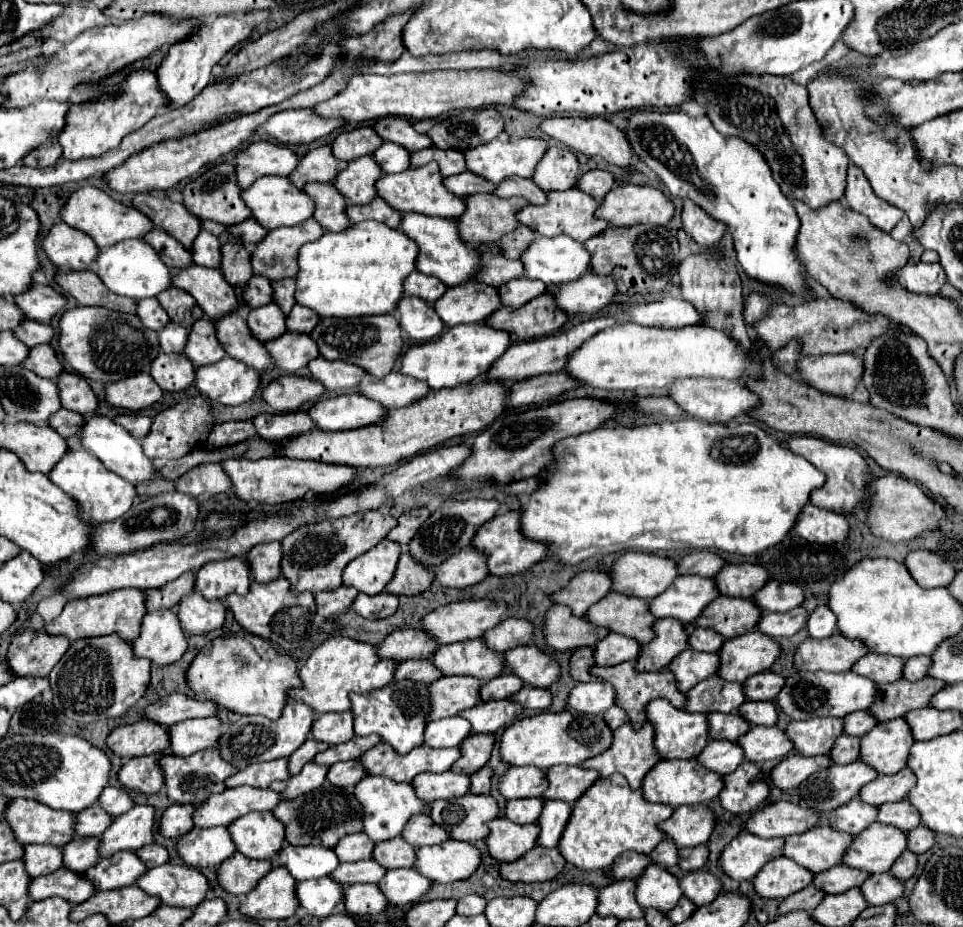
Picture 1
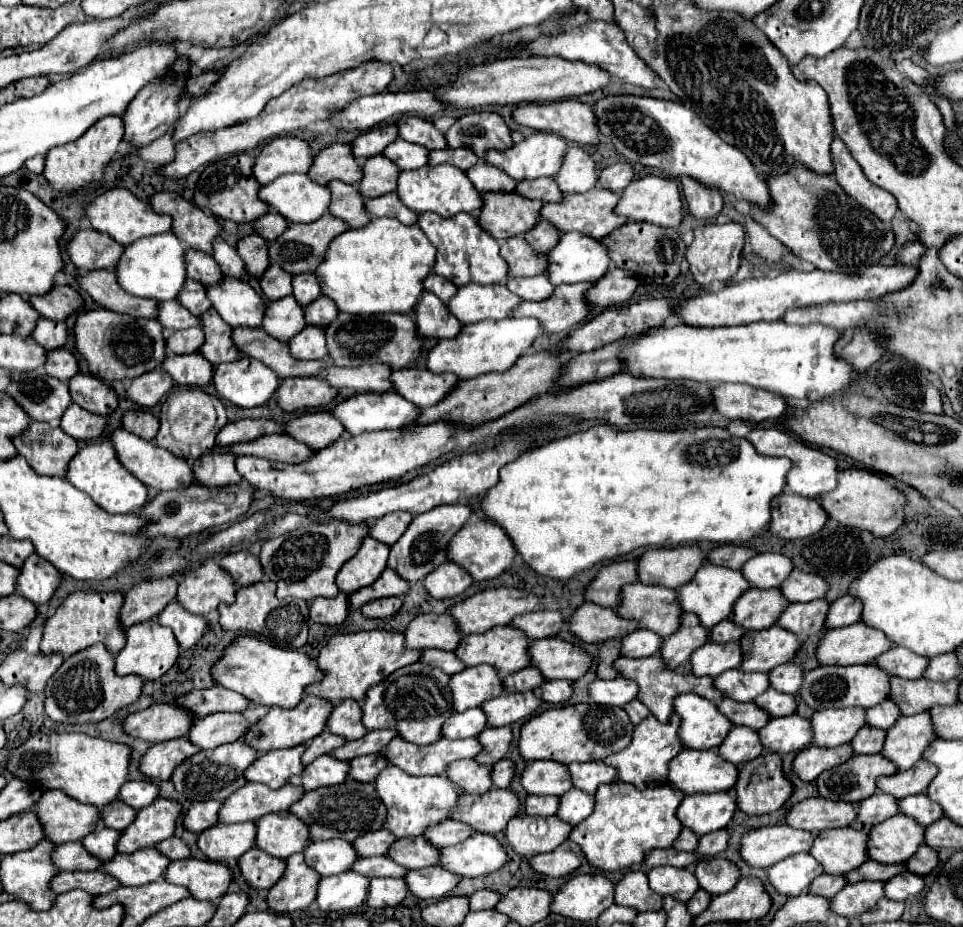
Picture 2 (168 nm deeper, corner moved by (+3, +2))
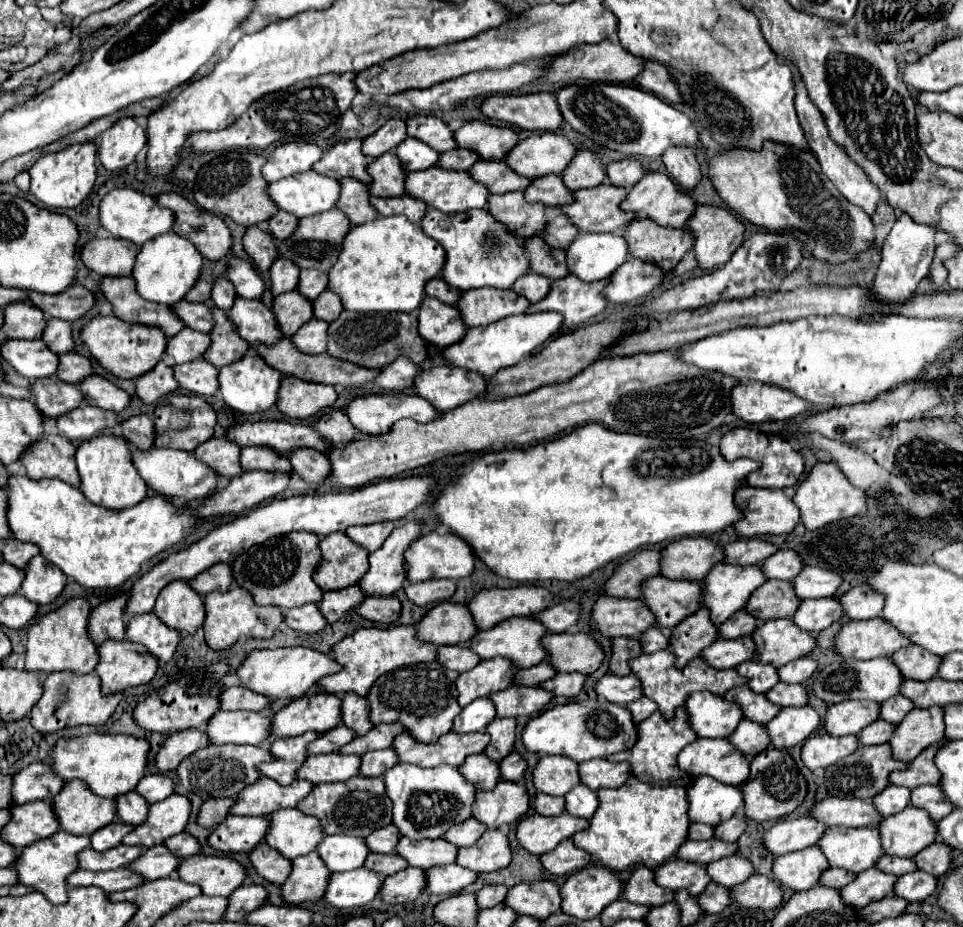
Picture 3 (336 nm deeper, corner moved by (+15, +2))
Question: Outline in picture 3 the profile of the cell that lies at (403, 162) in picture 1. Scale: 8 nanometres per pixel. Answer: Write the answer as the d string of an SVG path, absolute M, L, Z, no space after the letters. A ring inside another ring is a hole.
M408 137L408 141L398 145L396 155L400 157L406 171L424 171L440 161L440 153L436 153L436 149L412 137Z

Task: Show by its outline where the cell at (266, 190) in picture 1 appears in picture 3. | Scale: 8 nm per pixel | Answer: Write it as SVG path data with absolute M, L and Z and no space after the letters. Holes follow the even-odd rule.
M308 171L268 185L276 205L296 217L310 217L336 207L340 199L340 181Z

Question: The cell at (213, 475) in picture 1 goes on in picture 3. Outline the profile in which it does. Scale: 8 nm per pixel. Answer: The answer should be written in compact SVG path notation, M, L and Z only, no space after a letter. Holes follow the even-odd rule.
M226 437L208 439L204 445L200 445L194 451L194 455L200 457L200 461L212 465L212 469L216 469L216 473L220 473L222 477L228 477L228 479L232 479L244 471L240 467L240 445Z

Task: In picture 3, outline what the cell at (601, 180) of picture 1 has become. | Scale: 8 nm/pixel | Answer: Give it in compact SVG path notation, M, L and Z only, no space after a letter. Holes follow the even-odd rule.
M622 159L622 161L610 163L606 167L606 175L612 185L622 185L630 189L644 177L644 167L636 159Z

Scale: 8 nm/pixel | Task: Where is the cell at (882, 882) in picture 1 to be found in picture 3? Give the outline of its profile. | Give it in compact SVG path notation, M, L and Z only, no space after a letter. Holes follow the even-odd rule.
M916 871L898 877L894 893L908 901L924 901L926 897L936 893L936 885L938 885L938 877L926 871Z

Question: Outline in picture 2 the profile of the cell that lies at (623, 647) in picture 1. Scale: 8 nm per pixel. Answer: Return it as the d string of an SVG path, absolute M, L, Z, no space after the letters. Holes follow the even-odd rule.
M636 629L634 633L628 633L620 639L620 655L628 659L648 657L658 653L660 645L662 645L662 639L656 637L656 633L648 629Z

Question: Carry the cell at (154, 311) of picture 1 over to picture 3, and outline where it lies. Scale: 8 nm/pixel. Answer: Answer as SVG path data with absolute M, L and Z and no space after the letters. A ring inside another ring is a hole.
M180 301L180 305L174 305L176 313L182 321L186 321L188 327L196 331L210 333L214 329L214 317L210 313L208 303L192 303L192 301Z

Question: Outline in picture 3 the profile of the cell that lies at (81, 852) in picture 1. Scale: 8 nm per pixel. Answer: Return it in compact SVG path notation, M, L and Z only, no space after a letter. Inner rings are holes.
M114 821L112 825L108 825L108 827L98 829L96 833L92 833L92 837L90 837L92 849L94 849L94 851L106 851L106 849L112 849L112 847L120 845L122 839L124 839L132 829L134 829L134 827L128 825L128 823Z

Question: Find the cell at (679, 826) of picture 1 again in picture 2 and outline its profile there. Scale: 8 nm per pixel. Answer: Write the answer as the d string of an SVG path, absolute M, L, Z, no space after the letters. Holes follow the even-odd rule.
M728 791L720 793L698 793L688 795L680 803L676 817L684 827L688 827L698 837L706 833L714 833L726 827L726 823L732 819L736 811L734 795Z

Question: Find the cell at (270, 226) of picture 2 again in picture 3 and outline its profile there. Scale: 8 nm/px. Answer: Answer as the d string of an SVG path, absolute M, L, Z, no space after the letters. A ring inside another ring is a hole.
M278 211L278 215L274 215L268 221L268 225L270 225L270 233L274 233L274 237L284 241L284 239L288 239L296 231L298 217L294 217L294 215L286 213L286 211Z

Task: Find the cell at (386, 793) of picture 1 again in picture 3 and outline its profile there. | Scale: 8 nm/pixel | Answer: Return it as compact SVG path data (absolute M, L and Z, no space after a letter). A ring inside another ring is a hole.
M400 763L384 773L384 781L388 797L392 797L394 803L394 823L400 833L410 839L440 839L452 825L472 817L476 785L468 781L458 771L458 767L438 765L426 769L410 763Z

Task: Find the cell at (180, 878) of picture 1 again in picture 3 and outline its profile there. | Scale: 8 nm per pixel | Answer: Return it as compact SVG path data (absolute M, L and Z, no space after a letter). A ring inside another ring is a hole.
M198 853L180 863L178 877L182 881L200 885L204 895L228 897L244 883L246 869L242 863L230 857Z

